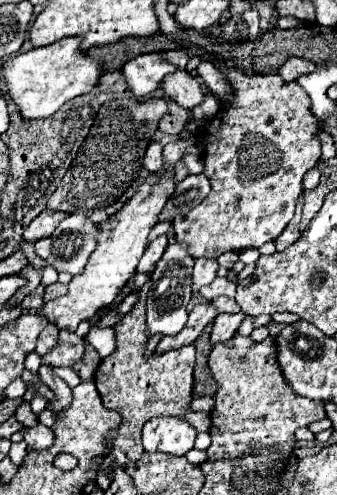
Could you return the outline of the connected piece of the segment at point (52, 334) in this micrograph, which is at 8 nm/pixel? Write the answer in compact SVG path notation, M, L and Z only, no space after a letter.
M50 323L50 325L46 325L46 327L42 329L42 333L40 333L40 337L38 337L38 343L36 343L35 351L40 357L44 357L44 355L50 353L56 345L58 345L58 327Z

